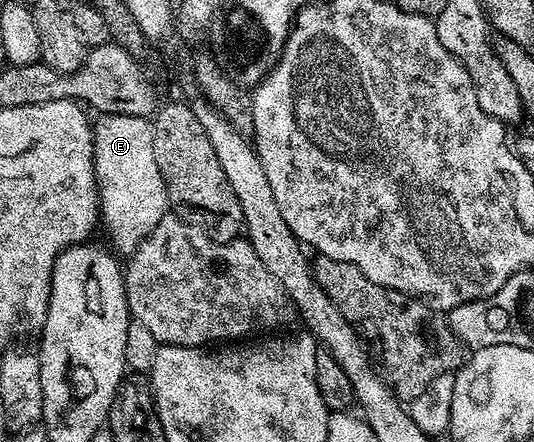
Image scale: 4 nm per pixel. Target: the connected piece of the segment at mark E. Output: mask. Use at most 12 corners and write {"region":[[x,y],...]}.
{"region":[[102,113],[100,221],[130,254],[171,204],[148,117]]}

